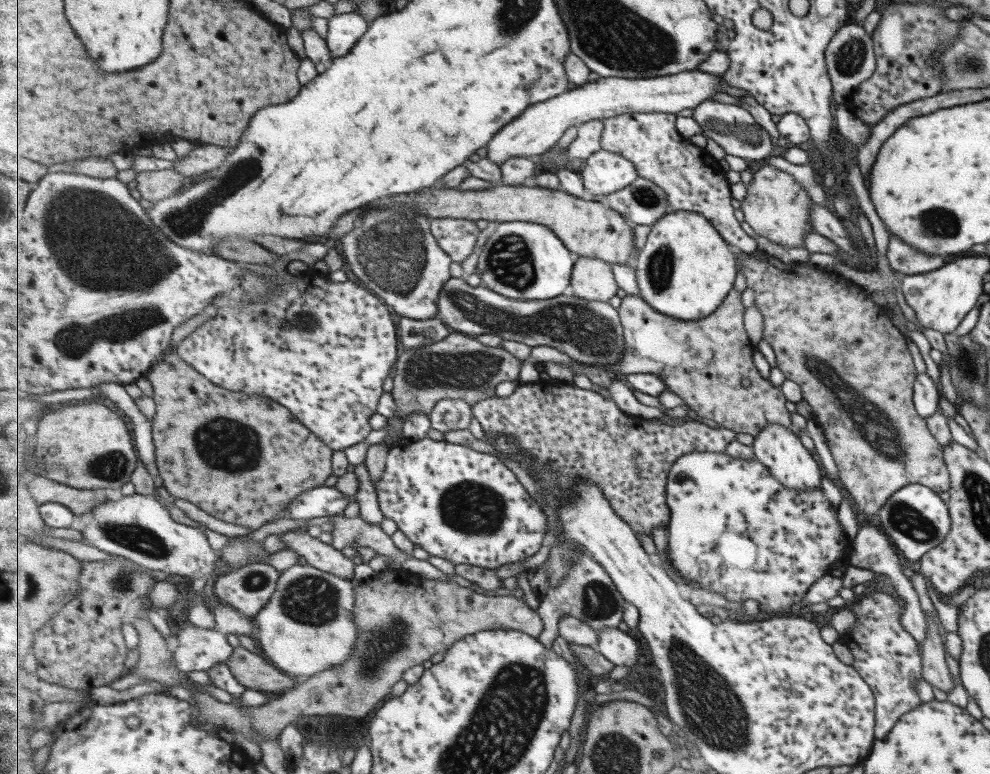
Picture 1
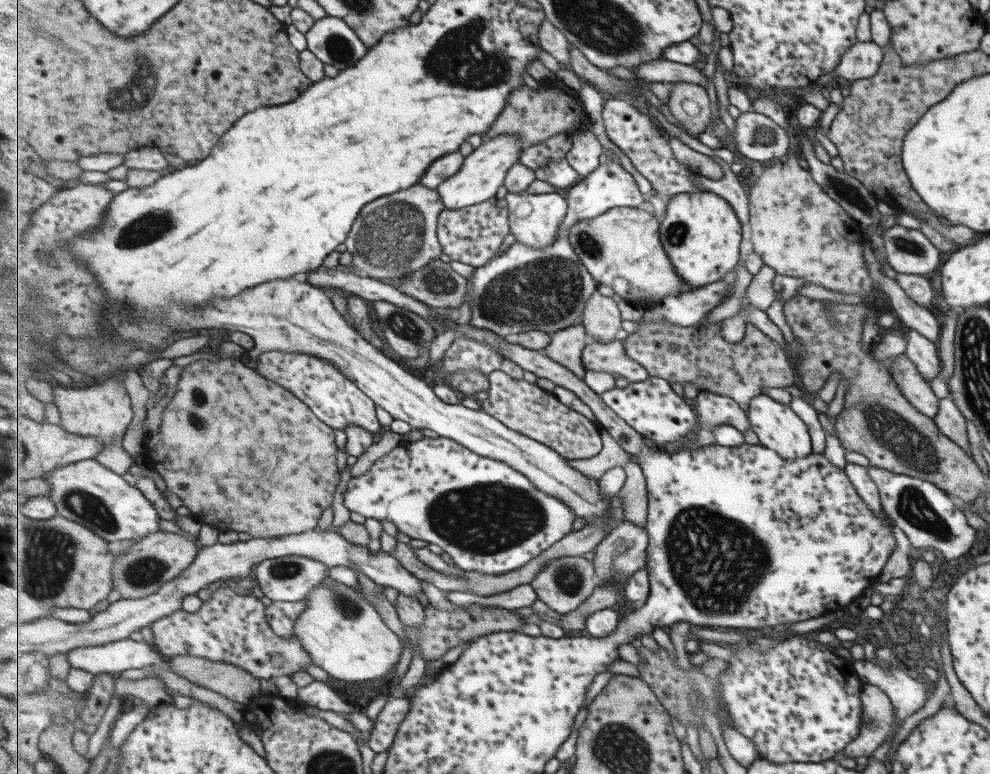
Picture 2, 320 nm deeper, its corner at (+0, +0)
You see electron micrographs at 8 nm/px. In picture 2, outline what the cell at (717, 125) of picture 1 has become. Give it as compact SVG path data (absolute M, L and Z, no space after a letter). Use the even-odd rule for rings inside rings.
M744 112L735 120L734 142L737 152L743 156L762 162L778 159L787 154L789 138L766 114Z

